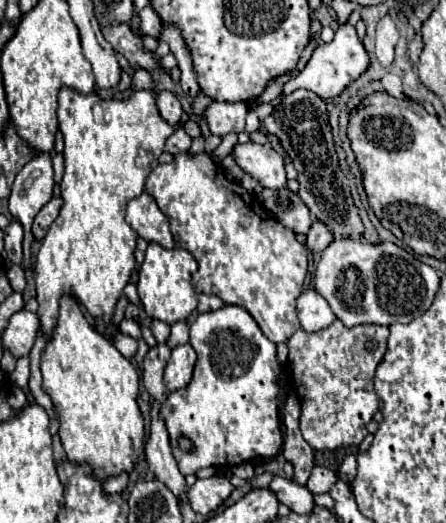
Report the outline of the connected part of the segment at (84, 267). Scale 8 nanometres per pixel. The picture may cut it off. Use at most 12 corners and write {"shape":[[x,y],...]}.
{"shape":[[156,79],[128,99],[62,87],[64,205],[34,265],[58,299],[110,317],[136,267],[130,199],[178,129]]}

